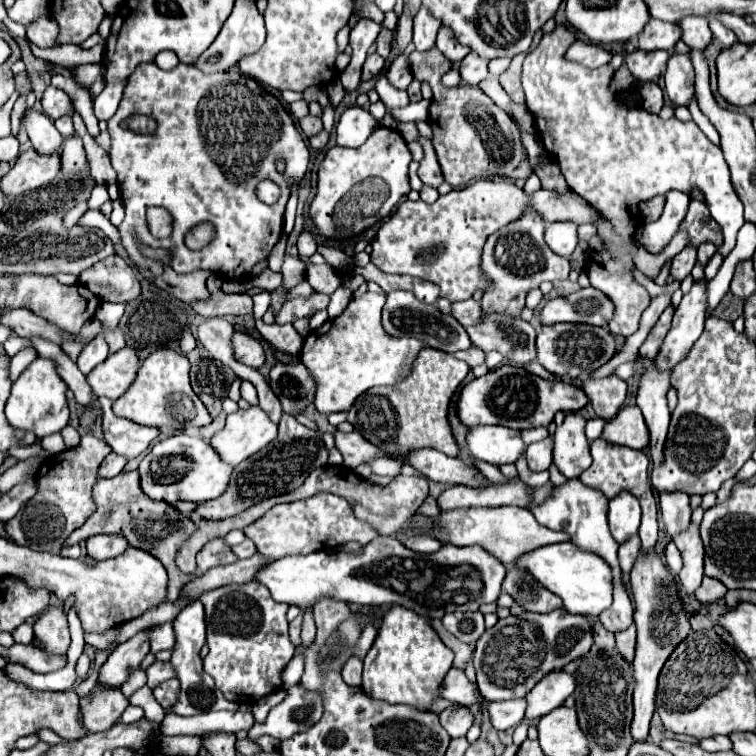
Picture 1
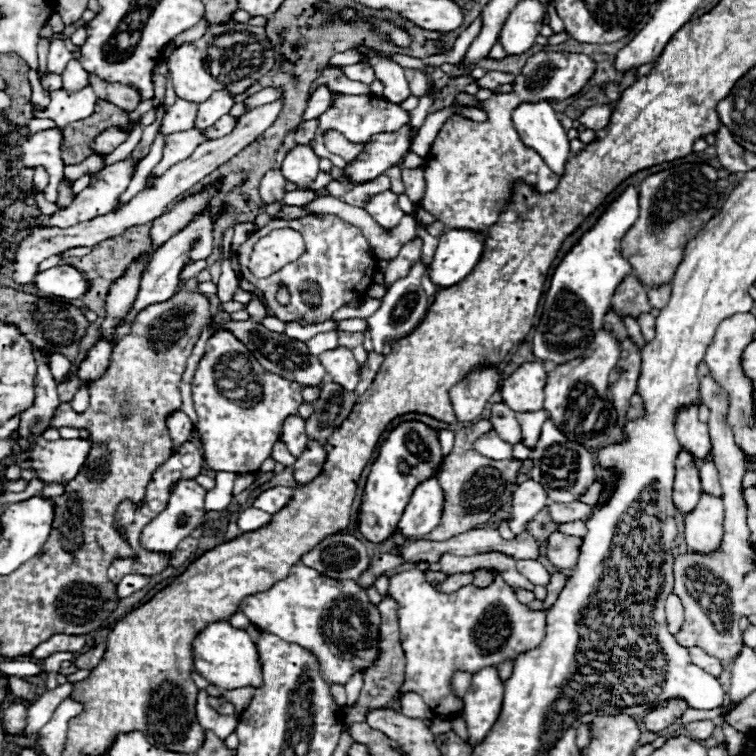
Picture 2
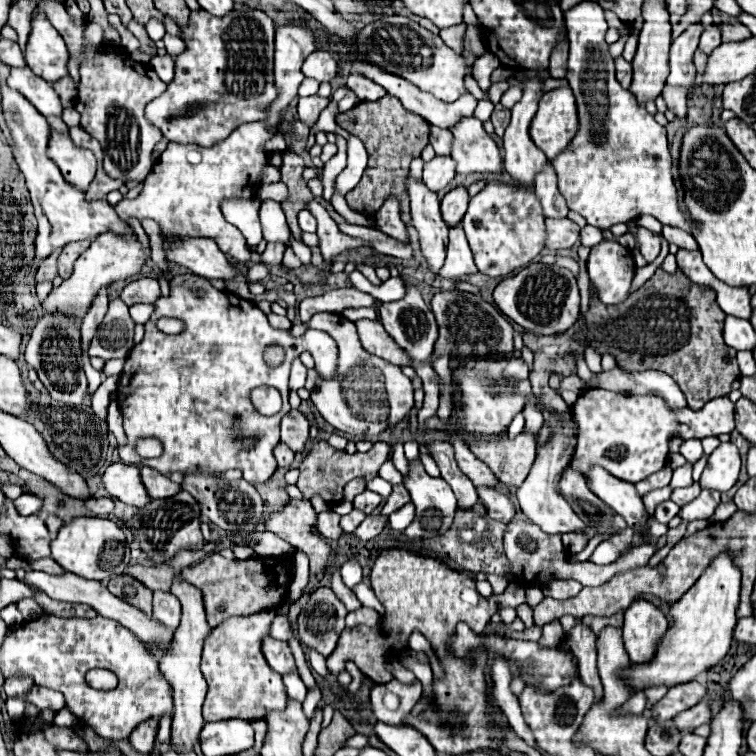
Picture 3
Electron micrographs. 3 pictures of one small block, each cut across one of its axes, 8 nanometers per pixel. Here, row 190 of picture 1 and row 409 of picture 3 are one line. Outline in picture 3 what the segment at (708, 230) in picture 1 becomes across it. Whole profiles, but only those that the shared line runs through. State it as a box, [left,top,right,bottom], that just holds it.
[524,268,740,410]

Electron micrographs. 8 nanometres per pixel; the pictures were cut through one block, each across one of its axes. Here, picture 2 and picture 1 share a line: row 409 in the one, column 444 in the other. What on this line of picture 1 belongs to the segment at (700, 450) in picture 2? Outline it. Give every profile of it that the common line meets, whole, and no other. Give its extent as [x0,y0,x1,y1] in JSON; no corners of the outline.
[440,668,480,706]

